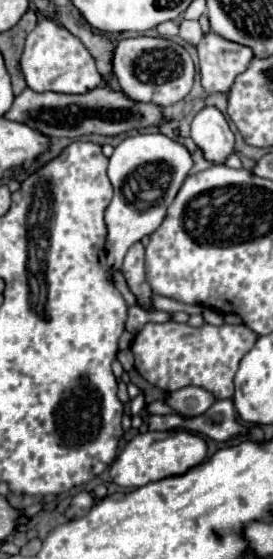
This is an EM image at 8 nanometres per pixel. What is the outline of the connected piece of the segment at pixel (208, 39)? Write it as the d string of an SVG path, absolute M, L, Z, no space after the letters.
M207 31L197 45L199 53L199 69L201 69L201 85L205 91L227 93L233 79L243 73L253 57L249 47L239 43L231 43L217 35L215 31Z

